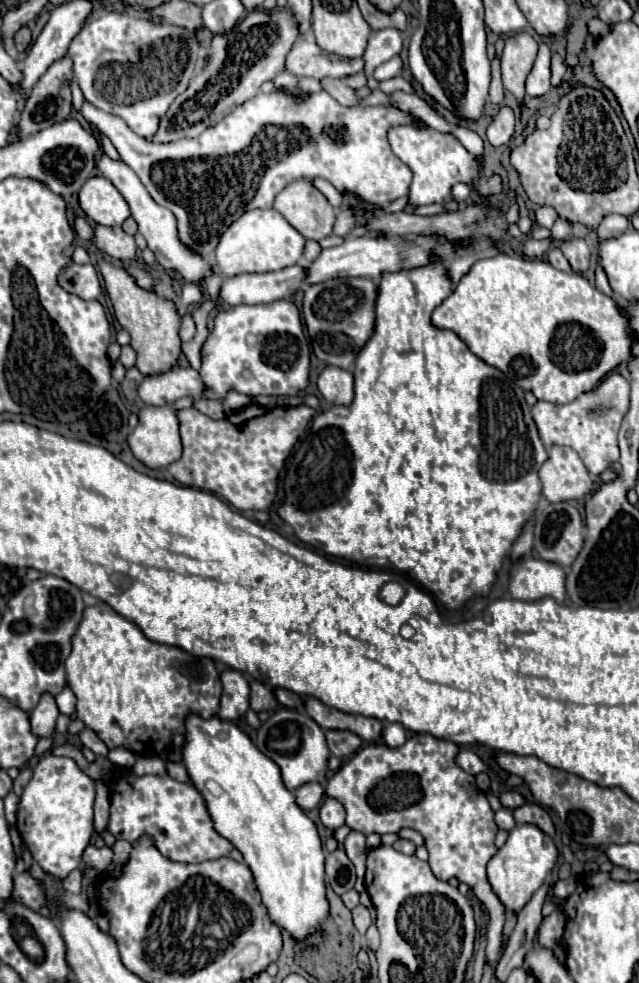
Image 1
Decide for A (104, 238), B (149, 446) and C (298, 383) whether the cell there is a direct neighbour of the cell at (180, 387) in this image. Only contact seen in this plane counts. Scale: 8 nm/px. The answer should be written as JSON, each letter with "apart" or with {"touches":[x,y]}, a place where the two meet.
{"A":"apart","B":{"touches":[157,406]},"C":{"touches":[203,382]}}

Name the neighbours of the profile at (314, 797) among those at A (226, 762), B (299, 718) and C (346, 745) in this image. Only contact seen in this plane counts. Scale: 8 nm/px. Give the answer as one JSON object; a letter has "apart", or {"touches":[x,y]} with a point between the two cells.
{"A":{"touches":[298,805]},"B":{"touches":[307,783]},"C":"apart"}

